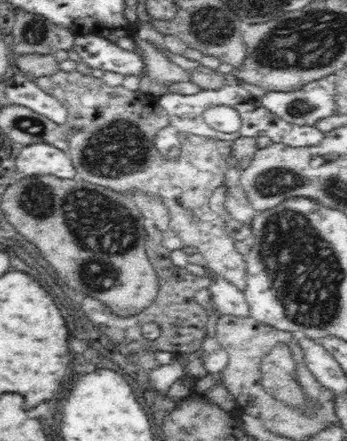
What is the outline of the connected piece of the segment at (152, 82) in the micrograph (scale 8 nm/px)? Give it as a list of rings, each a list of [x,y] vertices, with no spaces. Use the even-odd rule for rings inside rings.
[[[135,36],[134,42],[139,46],[140,57],[145,64],[145,73],[141,73],[139,92],[158,97],[165,94],[166,86],[174,83],[189,82],[191,75],[178,67],[165,55],[165,49],[155,47],[153,43]]]

